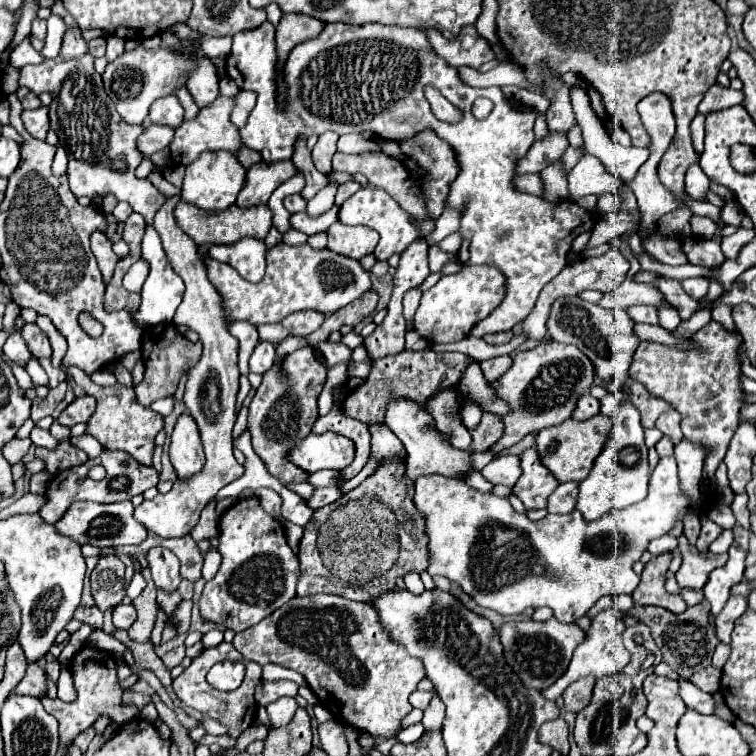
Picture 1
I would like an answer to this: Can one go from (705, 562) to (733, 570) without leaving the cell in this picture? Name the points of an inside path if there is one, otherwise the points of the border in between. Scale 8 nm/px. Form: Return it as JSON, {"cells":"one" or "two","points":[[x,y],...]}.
{"cells":"two","points":[[703,589],[711,572],[727,563],[729,559],[728,553]]}

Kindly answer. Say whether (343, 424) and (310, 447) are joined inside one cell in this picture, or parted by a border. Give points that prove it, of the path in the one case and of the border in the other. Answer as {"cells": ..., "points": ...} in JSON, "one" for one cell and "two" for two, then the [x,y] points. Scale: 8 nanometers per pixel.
{"cells":"two","points":[[312,433],[331,431],[342,434],[354,442],[356,458],[342,472]]}

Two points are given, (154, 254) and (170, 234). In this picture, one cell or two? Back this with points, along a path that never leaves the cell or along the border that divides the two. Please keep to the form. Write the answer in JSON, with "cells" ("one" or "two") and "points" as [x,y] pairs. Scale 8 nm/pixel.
{"cells":"two","points":[[152,225],[161,237],[170,265],[183,279],[186,286],[181,305],[177,308],[172,322]]}

